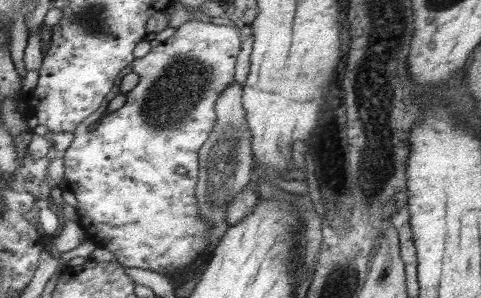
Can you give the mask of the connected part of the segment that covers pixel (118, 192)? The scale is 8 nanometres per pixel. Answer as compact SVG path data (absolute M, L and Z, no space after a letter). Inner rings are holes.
M206 19L186 22L166 41L123 70L121 77L128 73L138 74L136 87L125 95L120 87L114 87L102 107L75 129L73 142L63 156L67 189L79 201L76 208L78 223L87 233L88 240L109 250L122 265L174 277L208 249L211 227L200 219L196 199L200 175L198 151L209 141L218 121L218 113L214 111L218 99L236 83L236 59L244 51L243 32L244 29L206 22ZM90 125L97 125L96 129L90 130ZM178 167L184 167L186 173L180 175Z

